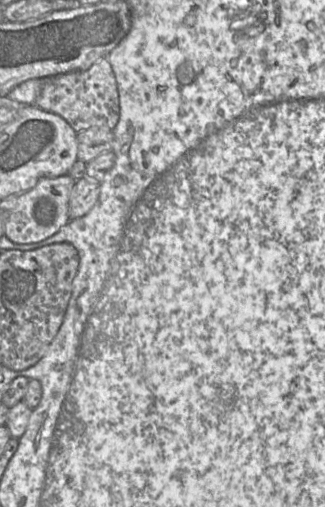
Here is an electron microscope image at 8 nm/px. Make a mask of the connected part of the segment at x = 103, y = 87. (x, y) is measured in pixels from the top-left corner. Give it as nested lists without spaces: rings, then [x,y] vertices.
[[[107,58],[83,71],[74,71],[45,78],[44,86],[34,105],[64,118],[78,133],[92,127],[115,128],[120,118],[116,78]]]

